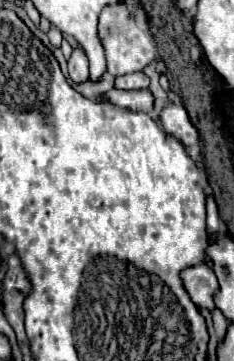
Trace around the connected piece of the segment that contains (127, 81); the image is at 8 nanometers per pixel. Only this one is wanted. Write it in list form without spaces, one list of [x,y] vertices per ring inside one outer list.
[[[133,72],[133,74],[115,78],[115,88],[119,88],[119,90],[143,90],[147,86],[149,86],[149,78],[141,72]]]

